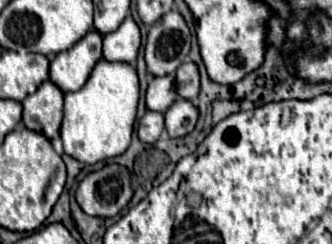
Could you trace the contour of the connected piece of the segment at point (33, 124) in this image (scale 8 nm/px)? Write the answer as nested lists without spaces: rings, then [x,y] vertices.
[[[46,80],[34,94],[22,100],[22,124],[28,130],[44,134],[48,140],[60,136],[62,124],[62,98],[58,86]]]

